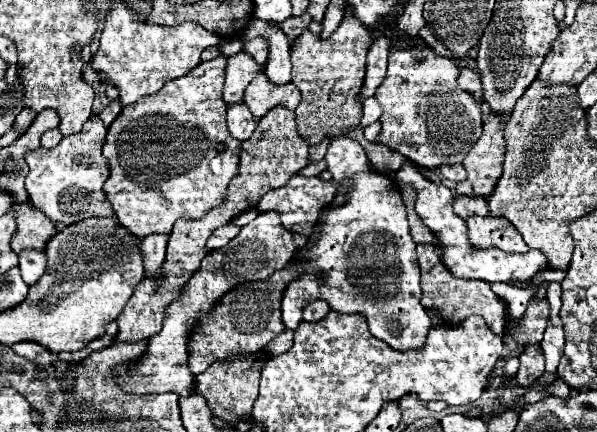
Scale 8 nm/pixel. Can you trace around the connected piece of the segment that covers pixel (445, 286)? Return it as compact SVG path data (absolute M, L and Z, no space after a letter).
M418 245L416 247L420 269L422 269L422 305L436 309L442 317L444 323L460 323L468 315L482 315L488 323L488 327L496 335L504 335L506 327L506 305L500 301L498 295L490 289L486 281L468 281L468 279L458 279L454 277L444 263L440 261L436 249L432 245Z

